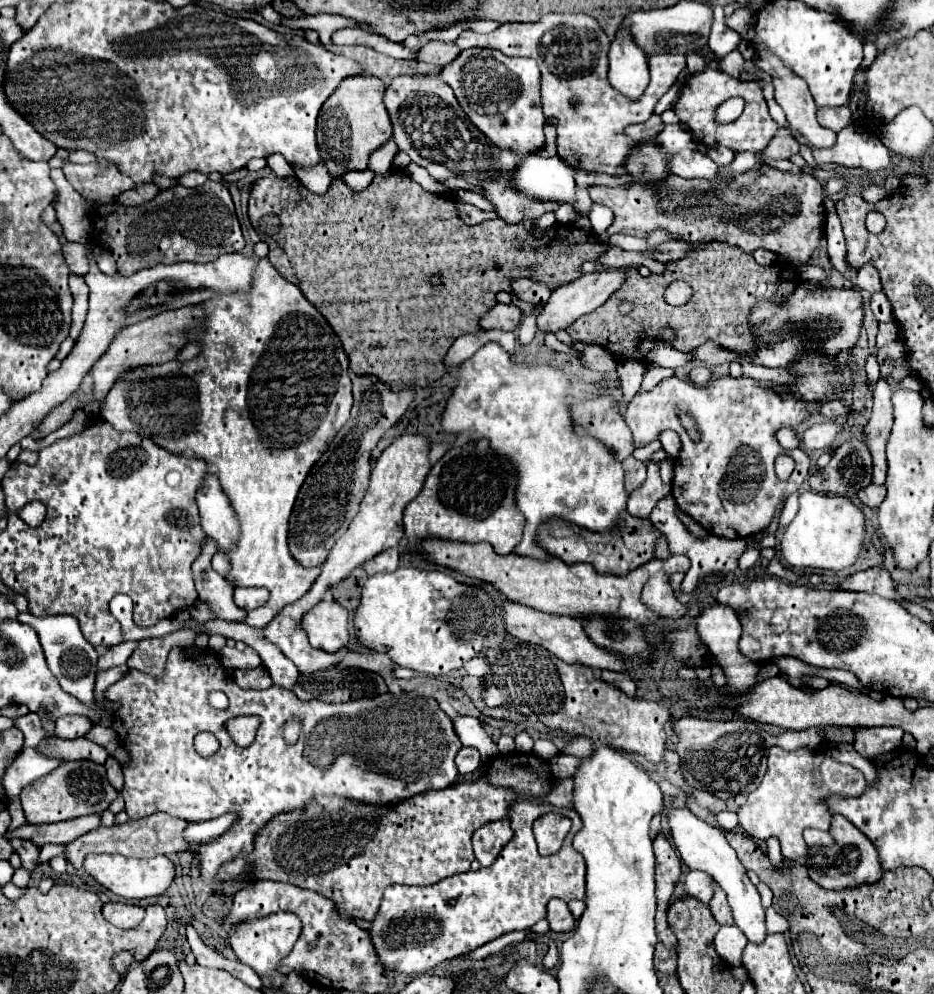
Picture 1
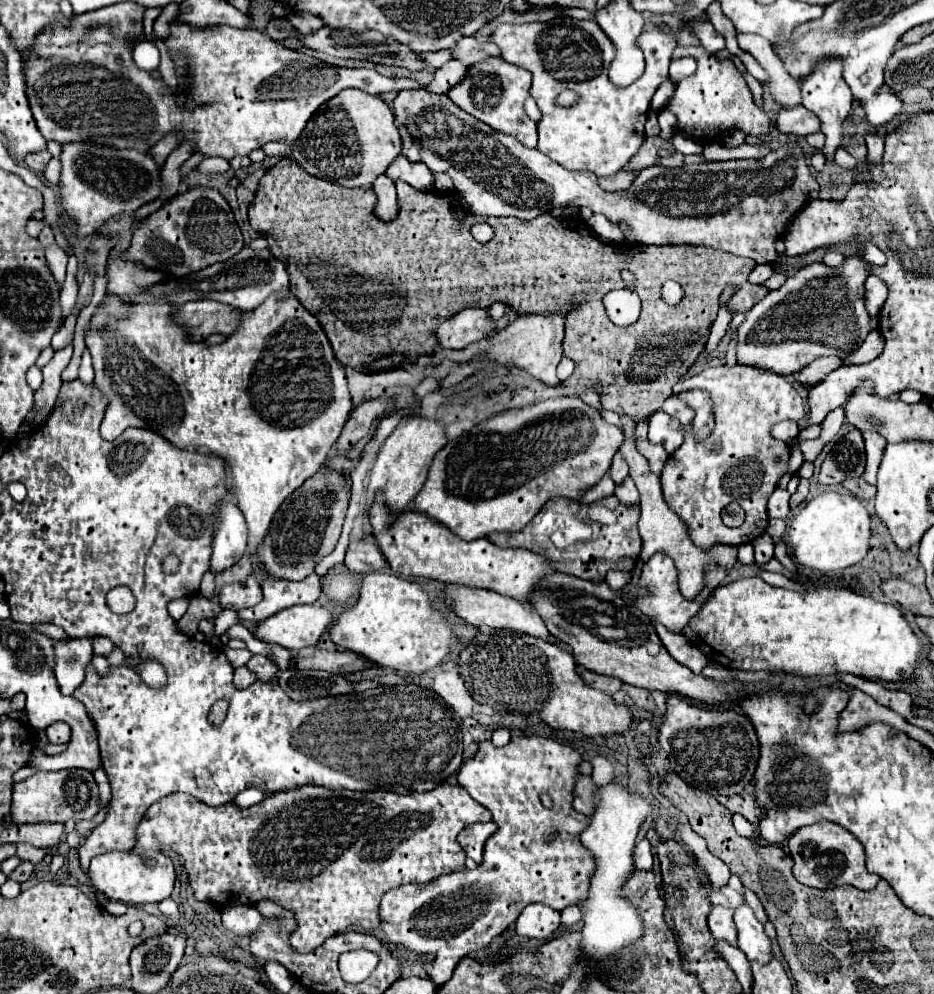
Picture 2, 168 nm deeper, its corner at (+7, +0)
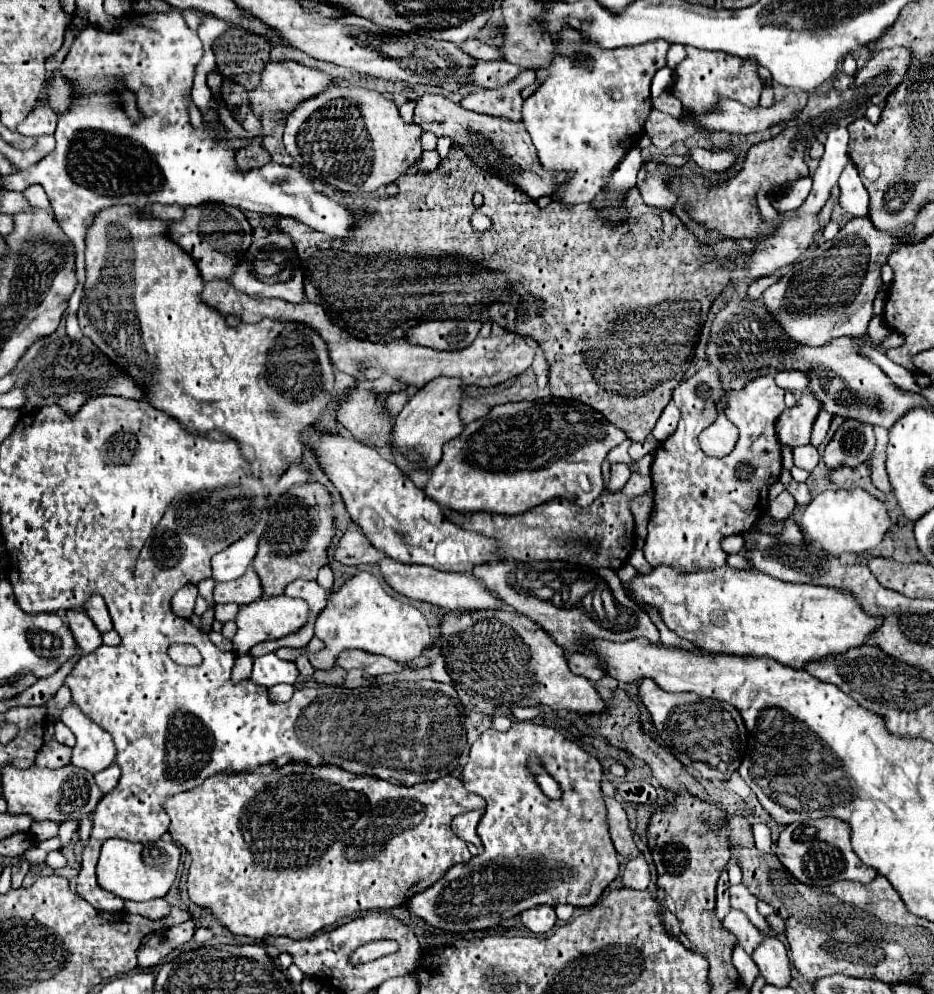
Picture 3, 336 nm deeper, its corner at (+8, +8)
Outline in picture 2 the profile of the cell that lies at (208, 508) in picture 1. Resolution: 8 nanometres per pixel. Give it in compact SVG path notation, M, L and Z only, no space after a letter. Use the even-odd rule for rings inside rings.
M222 501L218 509L220 513L216 517L218 521L214 535L214 553L210 563L210 571L214 575L236 565L242 559L248 543L248 527L242 511L230 501Z

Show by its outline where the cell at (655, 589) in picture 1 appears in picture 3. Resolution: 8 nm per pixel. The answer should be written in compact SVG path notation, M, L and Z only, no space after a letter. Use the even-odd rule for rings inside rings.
M705 365L677 385L673 401L681 409L681 421L677 431L661 443L651 465L655 505L643 547L649 565L667 565L683 573L727 565L728 555L721 549L721 539L747 533L761 521L769 503L767 491L783 469L781 443L775 433L775 423L785 411L783 393L771 373L751 379L743 389L725 389L715 365ZM697 383L711 387L709 401L695 395ZM721 401L725 401L723 413L739 429L739 439L729 455L717 459L701 451L697 437L717 419L719 407L715 403Z

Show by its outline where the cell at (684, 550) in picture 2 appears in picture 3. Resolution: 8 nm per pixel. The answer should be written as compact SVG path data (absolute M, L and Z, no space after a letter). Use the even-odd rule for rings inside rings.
M729 535L729 537L723 539L723 549L725 549L725 553L729 553L729 555L731 555L731 553L741 553L743 545L745 545L745 541L743 541L741 535Z

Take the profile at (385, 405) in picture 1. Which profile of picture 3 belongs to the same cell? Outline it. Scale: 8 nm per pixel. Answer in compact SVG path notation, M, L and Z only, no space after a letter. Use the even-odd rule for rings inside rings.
M301 483L289 489L277 499L269 509L267 529L259 539L259 549L253 559L253 567L261 579L265 595L281 595L285 585L295 579L315 579L319 567L327 565L327 549L335 537L335 515L333 515L333 497L321 483Z

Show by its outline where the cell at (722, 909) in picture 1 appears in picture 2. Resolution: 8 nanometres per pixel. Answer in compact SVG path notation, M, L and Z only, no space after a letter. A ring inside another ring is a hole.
M714 905L710 915L708 915L708 925L710 925L710 931L716 939L722 939L722 941L728 941L730 945L736 945L738 931L736 931L732 915L734 915L732 909Z

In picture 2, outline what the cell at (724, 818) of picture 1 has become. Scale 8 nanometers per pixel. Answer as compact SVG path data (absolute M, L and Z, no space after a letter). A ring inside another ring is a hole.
M734 815L734 829L740 833L740 835L744 835L744 837L748 837L748 839L754 839L756 837L756 831L754 831L754 827L752 827L752 823L748 821L748 819L744 819L742 815Z

